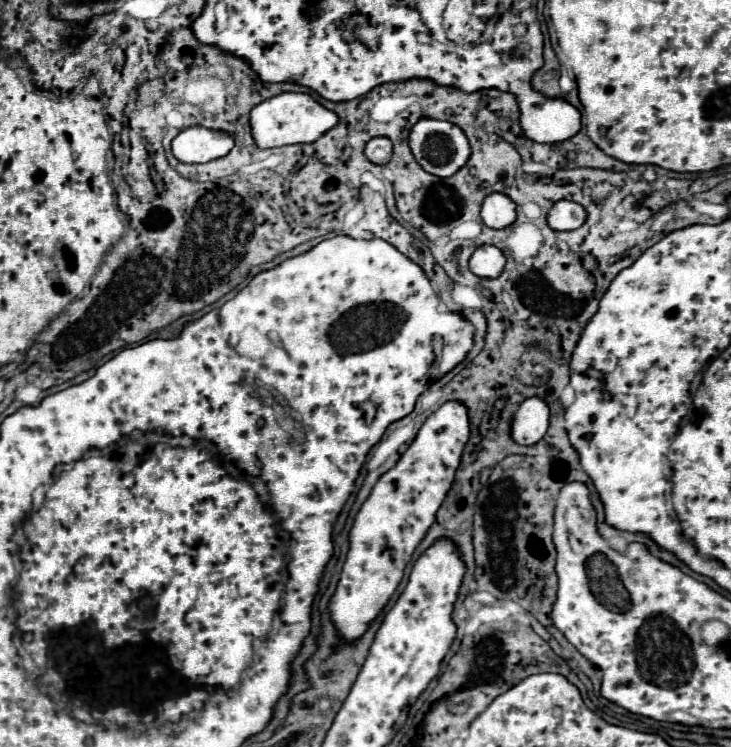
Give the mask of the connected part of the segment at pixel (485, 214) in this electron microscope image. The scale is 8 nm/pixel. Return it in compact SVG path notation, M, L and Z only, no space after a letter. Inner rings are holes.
M490 193L482 203L482 221L492 229L504 229L516 221L516 203L504 193Z

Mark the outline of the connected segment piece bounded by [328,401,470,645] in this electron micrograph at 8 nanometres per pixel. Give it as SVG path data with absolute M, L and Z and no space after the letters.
M446 401L438 411L434 411L424 425L420 427L416 439L410 443L410 447L400 455L398 463L386 471L378 483L374 485L370 497L360 507L354 525L350 529L350 549L340 573L340 581L336 585L336 591L328 603L330 619L336 627L336 635L342 639L344 645L352 645L356 639L360 639L370 623L382 613L388 599L396 591L398 583L402 581L404 567L410 561L414 549L424 539L428 527L434 523L436 511L442 505L448 489L452 487L454 473L460 465L460 457L464 451L464 445L470 437L470 425L468 425L468 409L460 405L460 401Z

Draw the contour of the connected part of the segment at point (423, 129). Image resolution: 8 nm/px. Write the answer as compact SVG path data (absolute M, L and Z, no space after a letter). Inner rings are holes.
M420 119L412 131L410 131L410 149L416 157L416 161L420 163L420 167L436 177L450 177L454 175L460 167L464 167L464 163L470 157L470 145L468 139L464 135L464 131L448 121L438 121L438 119Z

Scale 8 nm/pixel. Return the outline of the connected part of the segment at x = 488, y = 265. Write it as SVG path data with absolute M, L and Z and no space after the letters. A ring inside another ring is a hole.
M482 245L474 251L474 255L470 257L470 271L478 277L498 277L504 269L506 257L504 253L494 247L494 245Z

